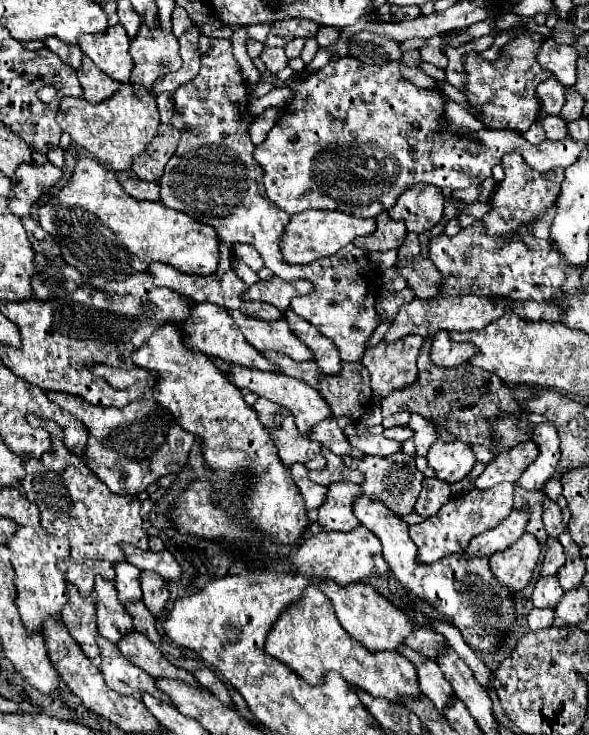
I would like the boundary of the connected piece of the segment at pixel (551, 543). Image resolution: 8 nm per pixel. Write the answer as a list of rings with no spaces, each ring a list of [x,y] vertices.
[[[547,537],[547,551],[545,551],[545,557],[541,563],[541,577],[557,575],[557,571],[563,563],[565,563],[563,545],[555,537]]]

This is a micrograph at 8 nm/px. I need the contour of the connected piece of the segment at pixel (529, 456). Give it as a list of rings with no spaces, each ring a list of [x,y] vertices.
[[[527,441],[527,443],[519,443],[507,453],[497,455],[491,463],[487,463],[487,469],[475,479],[475,487],[489,489],[503,481],[515,483],[519,473],[523,473],[523,469],[527,469],[535,461],[537,453],[539,453],[537,445],[533,441]]]

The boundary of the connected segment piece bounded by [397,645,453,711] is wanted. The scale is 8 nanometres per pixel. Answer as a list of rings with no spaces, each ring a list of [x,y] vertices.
[[[403,645],[403,649],[397,649],[397,653],[407,657],[411,663],[415,663],[421,693],[425,697],[429,697],[439,711],[443,711],[447,701],[453,697],[453,689],[447,683],[447,679],[443,677],[439,665],[435,661],[431,661],[429,657],[423,657],[421,653],[415,653],[413,649],[407,649],[407,645]]]

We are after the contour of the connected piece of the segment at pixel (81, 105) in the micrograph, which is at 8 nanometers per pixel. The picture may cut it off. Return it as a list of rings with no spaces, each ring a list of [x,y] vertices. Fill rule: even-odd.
[[[131,83],[121,85],[117,93],[113,93],[107,101],[99,105],[87,105],[83,99],[63,97],[59,103],[57,123],[63,131],[71,135],[71,139],[87,149],[95,159],[107,165],[113,171],[129,171],[131,163],[137,155],[141,155],[147,143],[157,135],[159,127],[159,111],[155,97],[145,89],[135,91]]]

